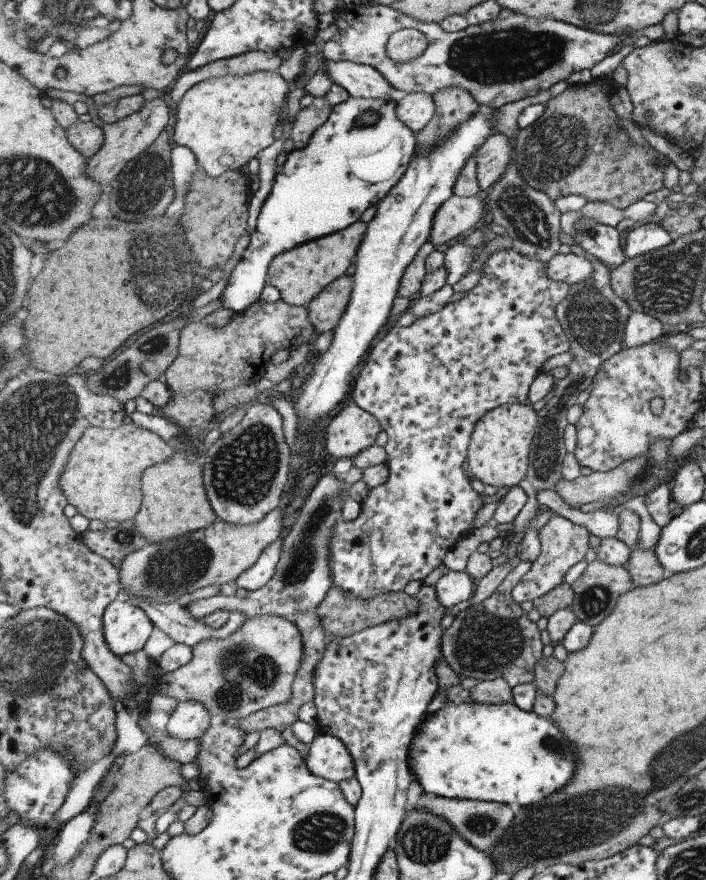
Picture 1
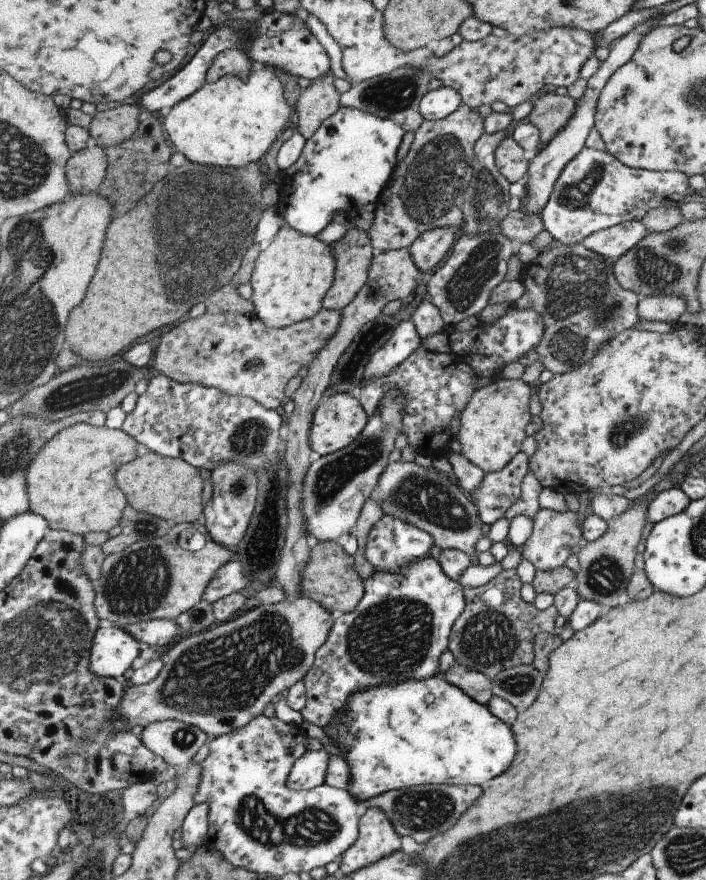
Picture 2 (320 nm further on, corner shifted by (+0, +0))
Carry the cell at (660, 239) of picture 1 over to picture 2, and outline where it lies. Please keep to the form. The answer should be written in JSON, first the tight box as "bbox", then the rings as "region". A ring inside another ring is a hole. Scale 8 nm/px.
{"bbox":[582,221,648,261],"region":[[[640,221],[627,222],[591,234],[582,244],[596,254],[615,261],[634,249],[648,233],[645,224]]]}

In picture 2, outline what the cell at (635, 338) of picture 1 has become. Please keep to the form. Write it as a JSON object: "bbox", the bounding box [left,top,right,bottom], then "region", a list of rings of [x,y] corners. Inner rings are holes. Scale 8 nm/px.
{"bbox":[638,296,685,323],"region":[[[643,296],[638,305],[639,318],[651,322],[675,323],[685,312],[681,296]]]}

